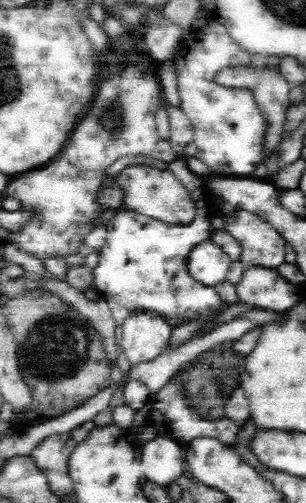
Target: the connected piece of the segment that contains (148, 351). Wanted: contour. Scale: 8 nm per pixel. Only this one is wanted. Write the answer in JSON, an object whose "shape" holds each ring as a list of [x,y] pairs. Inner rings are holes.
{"shape":[[[136,311],[125,319],[122,328],[122,352],[125,354],[129,364],[135,366],[135,364],[151,362],[155,356],[166,352],[173,326],[163,320],[163,317],[154,317],[149,312]]]}

